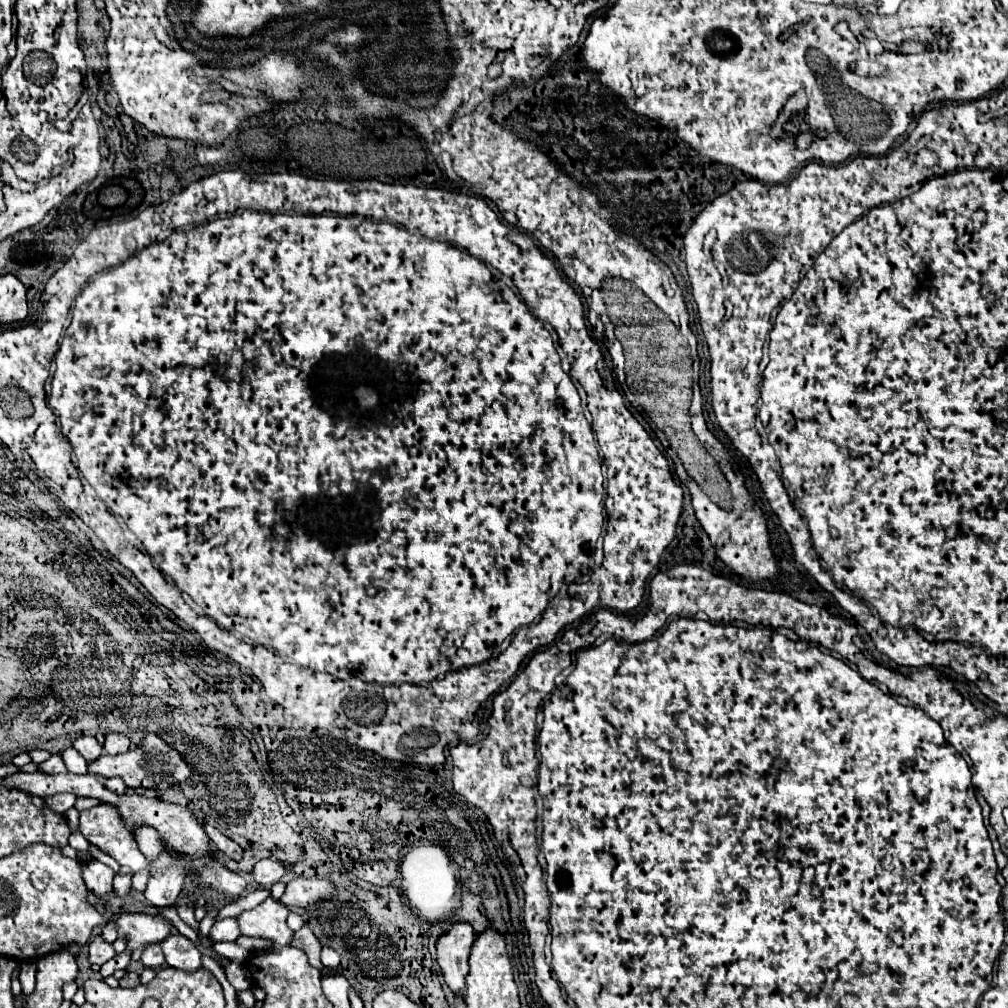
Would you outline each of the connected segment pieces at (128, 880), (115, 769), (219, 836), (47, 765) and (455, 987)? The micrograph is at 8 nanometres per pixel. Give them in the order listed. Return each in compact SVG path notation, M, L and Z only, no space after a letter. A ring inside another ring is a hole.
M116 874L114 876L114 892L118 898L126 898L132 888L132 876L130 874Z
M146 734L144 746L140 746L140 748L136 748L132 752L118 754L118 756L102 754L98 760L88 764L88 772L104 776L104 778L118 776L130 788L154 788L154 790L164 790L164 788L172 786L174 782L182 782L182 780L186 780L190 776L190 768L186 766L186 762L182 762L180 754L176 750L172 750L156 734Z
M204 826L204 830L206 830L208 838L216 844L216 848L218 848L218 850L222 850L222 854L224 854L224 856L228 856L228 858L232 858L232 860L236 860L236 862L240 862L240 860L242 860L244 850L242 850L234 840L226 838L226 836L224 836L222 832L218 832L214 826Z
M52 754L50 760L46 760L46 762L42 762L38 766L38 772L44 772L44 774L66 774L68 770L66 770L62 758L58 754Z
M454 922L436 942L436 960L444 980L454 994L464 992L468 976L468 956L474 944L474 930L468 922Z

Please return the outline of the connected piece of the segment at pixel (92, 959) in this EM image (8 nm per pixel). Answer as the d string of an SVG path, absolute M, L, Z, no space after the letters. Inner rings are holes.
M94 936L92 942L90 942L90 956L88 956L88 962L102 966L102 964L108 962L112 956L114 956L112 944L106 944L106 942L102 940L102 936Z

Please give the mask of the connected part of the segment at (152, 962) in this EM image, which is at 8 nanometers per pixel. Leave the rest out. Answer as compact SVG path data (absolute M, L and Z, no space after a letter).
M150 944L142 950L142 964L148 968L160 968L164 966L164 954L158 944Z

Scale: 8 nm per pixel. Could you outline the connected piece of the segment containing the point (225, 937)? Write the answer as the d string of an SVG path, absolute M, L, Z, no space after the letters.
M224 918L216 922L210 930L212 942L234 942L238 938L238 926L234 926L234 918Z

